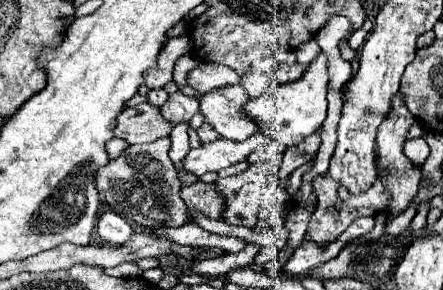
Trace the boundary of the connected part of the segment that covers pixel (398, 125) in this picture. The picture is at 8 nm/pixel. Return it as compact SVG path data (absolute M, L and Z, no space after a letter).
M397 92L397 96L391 100L391 112L389 112L389 116L391 116L391 118L387 118L387 120L379 126L379 132L377 132L377 156L379 156L377 162L381 162L379 168L383 170L383 184L391 190L391 196L393 196L391 206L389 206L389 210L391 210L389 218L393 218L393 216L397 216L399 212L403 212L403 210L409 206L411 198L415 196L417 186L419 186L419 178L421 178L421 170L419 170L419 168L411 168L409 158L403 156L405 136L407 136L411 124L415 122L413 114L411 114L411 112L407 110L407 106L405 106L403 92Z

